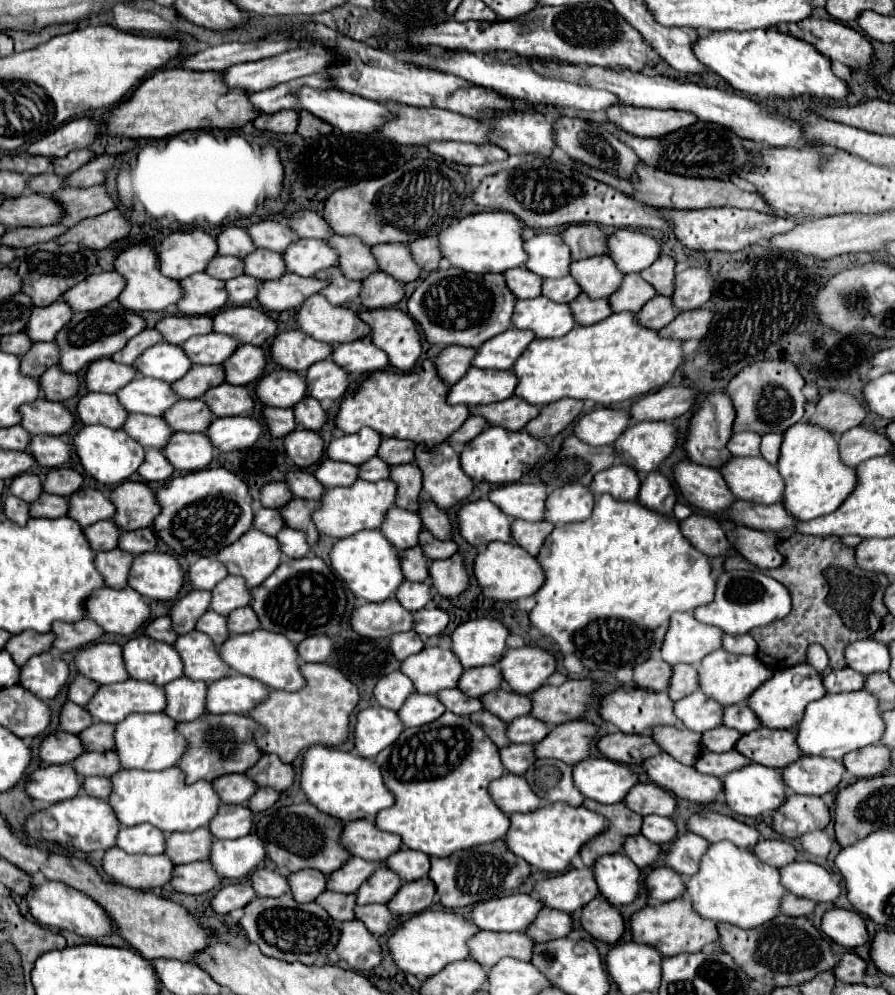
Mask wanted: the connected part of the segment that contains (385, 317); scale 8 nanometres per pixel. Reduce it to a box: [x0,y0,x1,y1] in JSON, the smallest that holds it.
[359,308,423,372]

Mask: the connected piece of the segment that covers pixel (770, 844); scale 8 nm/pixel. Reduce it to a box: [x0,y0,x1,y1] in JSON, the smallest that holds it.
[753,840,799,868]

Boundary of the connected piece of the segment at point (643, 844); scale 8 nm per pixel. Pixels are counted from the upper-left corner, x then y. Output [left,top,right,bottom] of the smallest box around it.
[623,834,661,868]

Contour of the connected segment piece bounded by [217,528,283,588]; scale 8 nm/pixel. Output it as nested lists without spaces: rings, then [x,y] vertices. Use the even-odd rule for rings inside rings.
[[[251,528],[231,544],[231,548],[223,548],[217,558],[227,566],[229,574],[243,576],[247,586],[255,588],[279,568],[283,552],[279,552],[279,542],[275,538]]]

